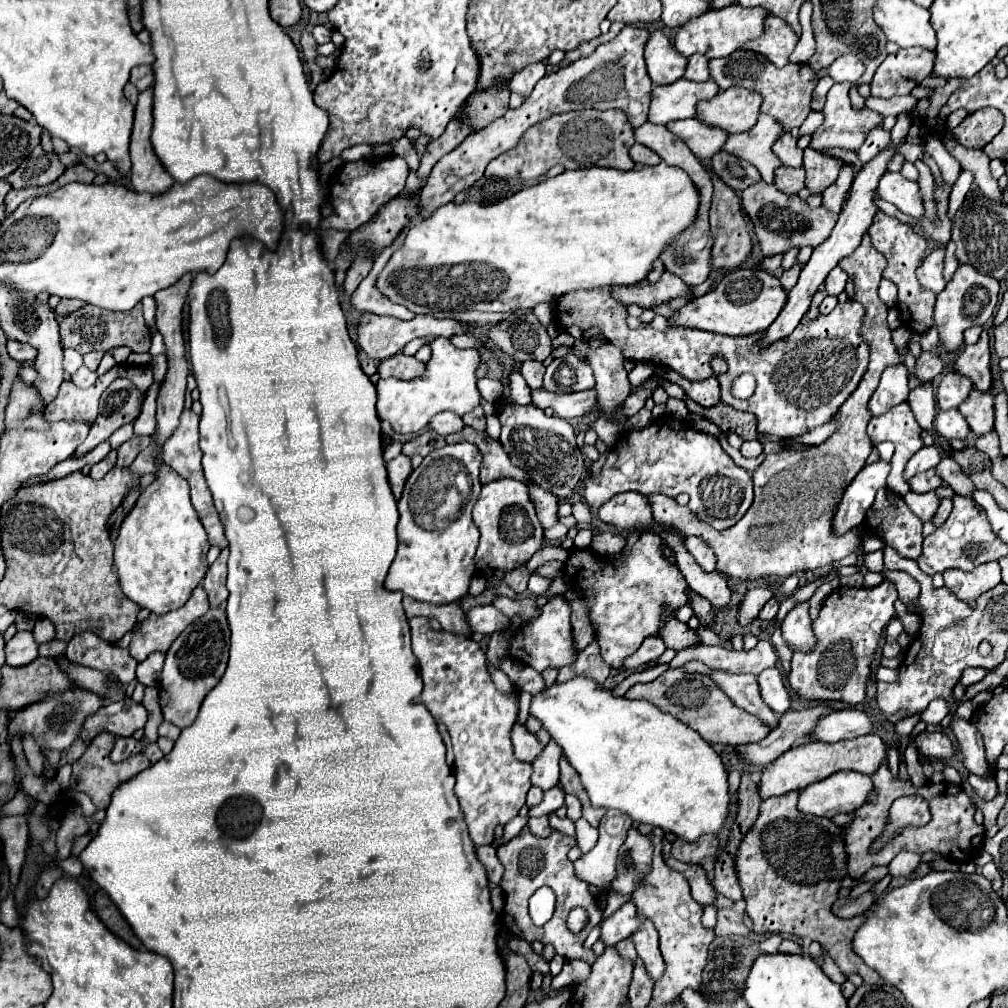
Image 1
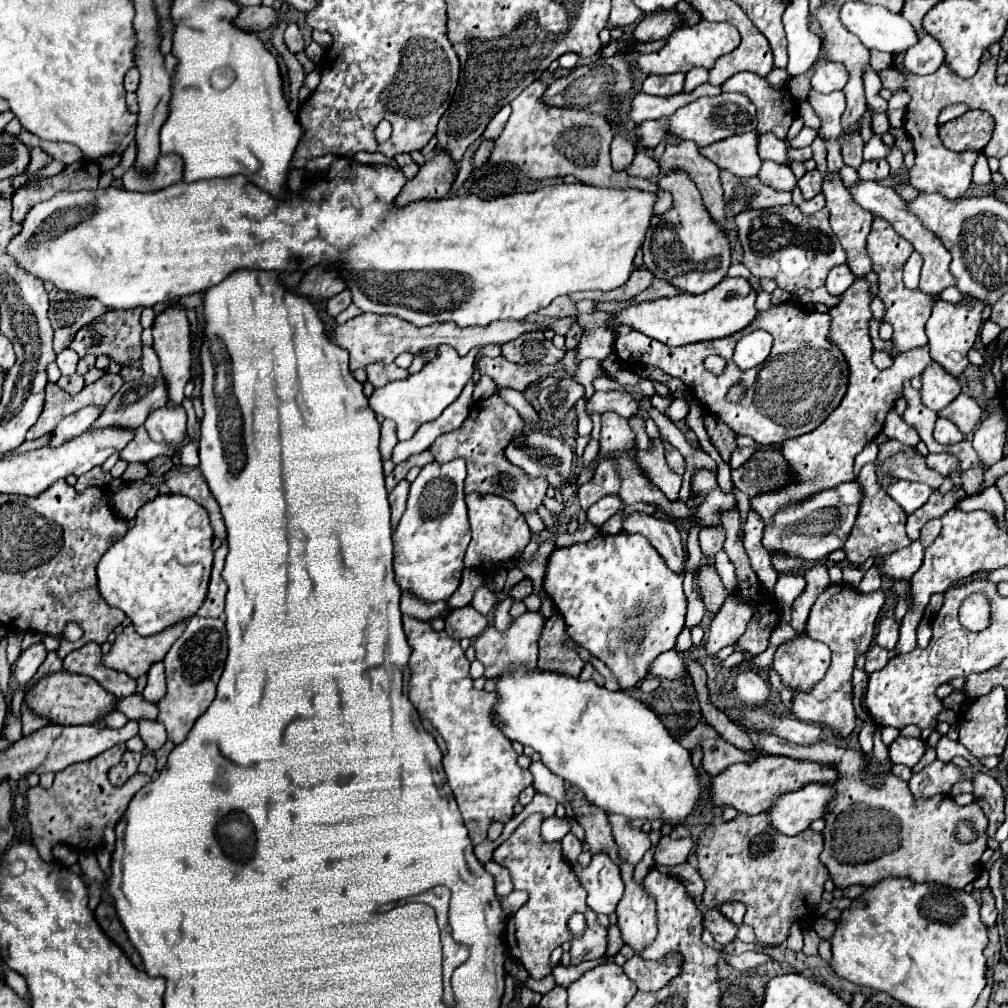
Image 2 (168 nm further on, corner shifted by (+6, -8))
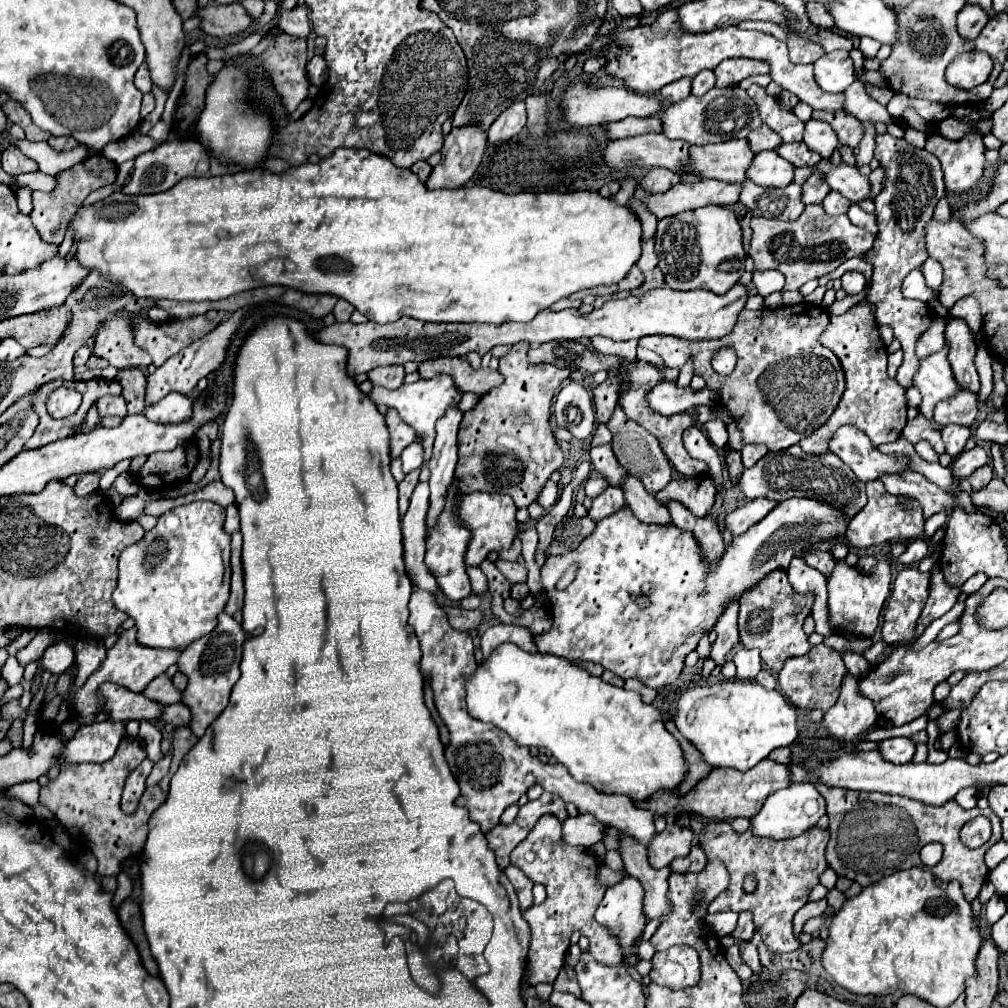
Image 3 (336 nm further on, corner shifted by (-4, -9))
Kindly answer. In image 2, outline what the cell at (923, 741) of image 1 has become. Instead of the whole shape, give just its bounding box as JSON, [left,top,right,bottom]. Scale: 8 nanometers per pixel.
[888,736,926,768]

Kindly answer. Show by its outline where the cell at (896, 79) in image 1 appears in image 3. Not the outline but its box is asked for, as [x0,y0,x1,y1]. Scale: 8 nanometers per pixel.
[958,5,990,39]

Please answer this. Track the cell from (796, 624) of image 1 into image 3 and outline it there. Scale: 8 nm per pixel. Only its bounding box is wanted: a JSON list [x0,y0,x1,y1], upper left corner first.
[778,651,846,711]

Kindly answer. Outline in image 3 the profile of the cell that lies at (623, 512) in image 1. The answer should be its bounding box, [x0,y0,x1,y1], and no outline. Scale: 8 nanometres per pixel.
[588,487,624,521]

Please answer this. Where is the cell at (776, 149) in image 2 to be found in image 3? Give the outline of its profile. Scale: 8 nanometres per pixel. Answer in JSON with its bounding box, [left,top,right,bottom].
[746,125,782,153]

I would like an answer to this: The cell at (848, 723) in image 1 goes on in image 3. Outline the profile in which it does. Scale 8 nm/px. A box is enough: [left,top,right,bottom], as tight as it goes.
[674,681,798,771]

